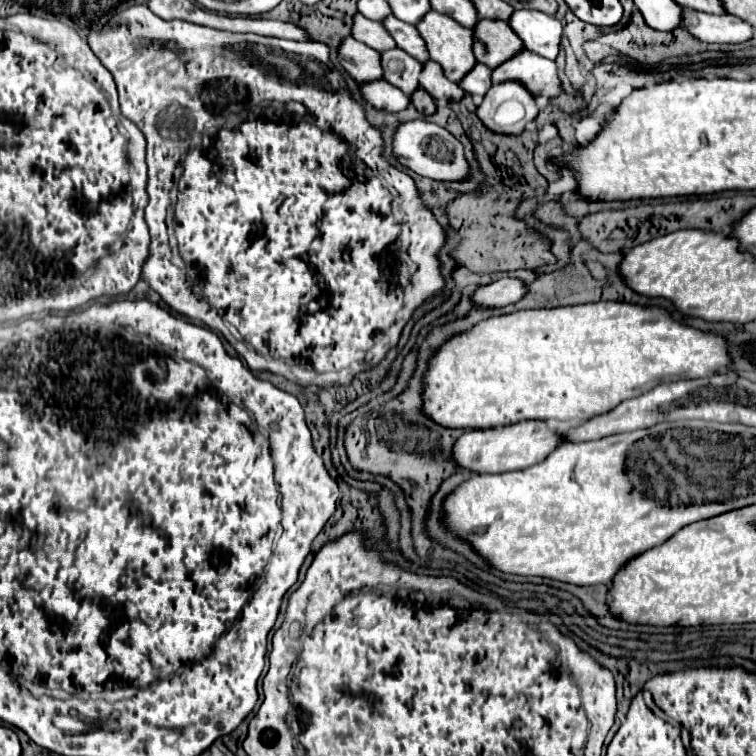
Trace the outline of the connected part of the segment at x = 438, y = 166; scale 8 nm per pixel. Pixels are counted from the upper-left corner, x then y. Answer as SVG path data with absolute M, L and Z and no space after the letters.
M411 120L401 124L395 134L393 152L399 158L399 162L411 168L415 174L421 174L433 180L459 182L459 180L467 180L467 176L471 174L469 162L465 160L465 154L463 154L463 144L445 128L427 120Z

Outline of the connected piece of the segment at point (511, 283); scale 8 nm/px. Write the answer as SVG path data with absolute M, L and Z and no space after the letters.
M501 278L497 282L491 282L489 286L477 288L473 298L483 308L495 308L495 306L515 304L525 294L527 294L527 282L519 278Z

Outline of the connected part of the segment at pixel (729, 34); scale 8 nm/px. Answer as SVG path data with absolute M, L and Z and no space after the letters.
M683 10L683 26L701 42L741 44L755 36L755 28L733 14L713 16L699 10Z

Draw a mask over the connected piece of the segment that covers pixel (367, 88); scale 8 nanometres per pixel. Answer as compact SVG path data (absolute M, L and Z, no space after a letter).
M385 80L363 84L361 86L361 96L367 104L371 104L375 108L381 108L385 112L401 112L411 104L409 96L401 94L401 90L397 90L393 84L385 82Z

